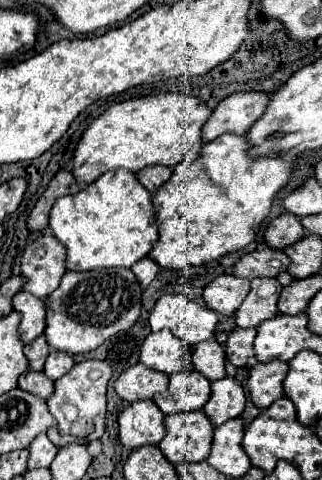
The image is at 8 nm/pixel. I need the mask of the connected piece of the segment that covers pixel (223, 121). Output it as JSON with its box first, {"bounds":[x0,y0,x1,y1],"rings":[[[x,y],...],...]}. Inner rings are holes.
{"bounds":[204,91,270,141],"rings":[[[240,91],[218,103],[212,117],[204,127],[204,141],[212,141],[222,133],[244,135],[262,117],[270,93],[264,91]]]}

